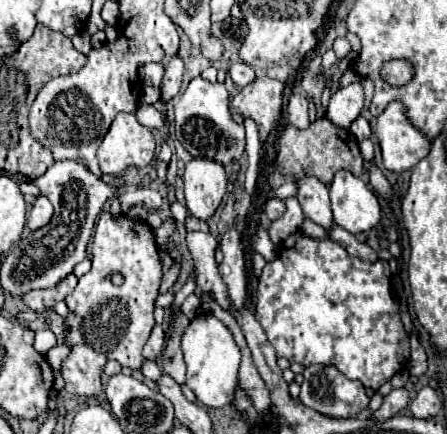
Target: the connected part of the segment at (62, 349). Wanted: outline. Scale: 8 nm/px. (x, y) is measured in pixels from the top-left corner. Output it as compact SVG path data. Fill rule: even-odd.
M57 344L55 348L51 348L49 352L47 352L47 362L51 364L51 368L53 368L53 372L55 372L55 378L59 378L61 374L61 362L69 356L69 352L71 352L71 346L67 346L67 344Z

